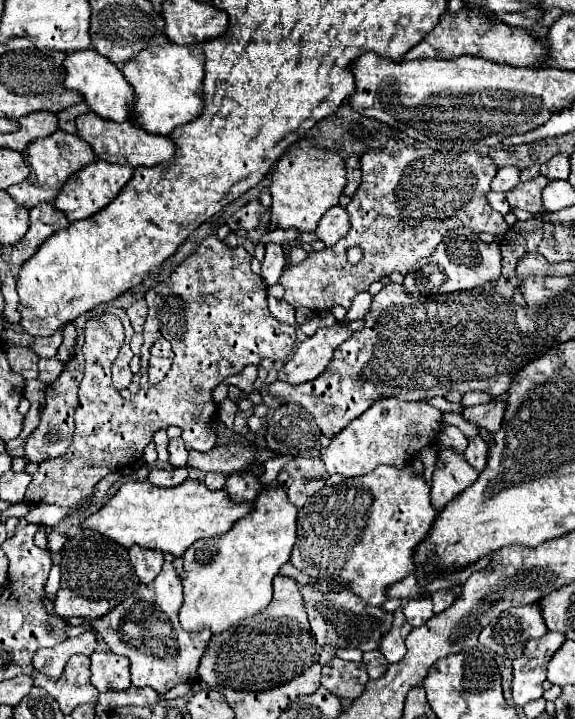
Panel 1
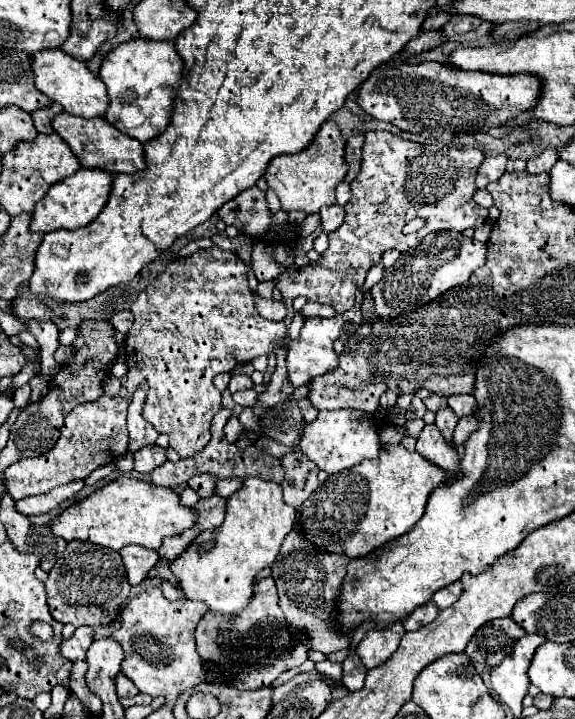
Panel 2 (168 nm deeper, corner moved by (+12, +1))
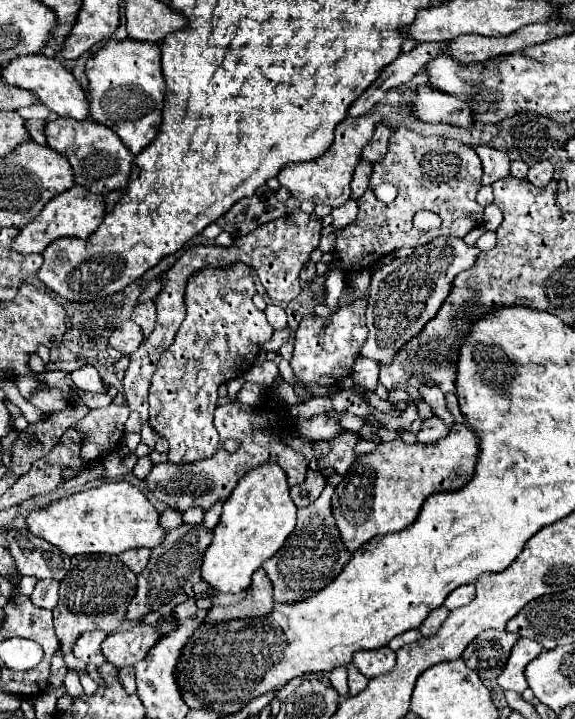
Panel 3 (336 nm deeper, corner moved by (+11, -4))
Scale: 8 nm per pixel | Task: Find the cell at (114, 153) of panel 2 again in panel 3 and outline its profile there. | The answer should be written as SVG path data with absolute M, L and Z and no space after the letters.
M57 118L45 124L45 138L47 146L63 154L71 164L75 184L101 196L125 188L135 156L121 142L121 138L117 138L117 134L113 134L113 130L109 130L107 126L101 126L91 118L81 122L73 118Z

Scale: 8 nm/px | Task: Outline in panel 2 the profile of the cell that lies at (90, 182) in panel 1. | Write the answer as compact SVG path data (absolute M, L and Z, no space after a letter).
M78 169L74 175L66 177L64 181L52 185L48 193L36 203L34 215L32 215L32 231L50 233L56 229L80 229L86 227L90 221L96 219L96 215L102 211L102 207L108 201L110 189L112 189L114 175L100 169Z

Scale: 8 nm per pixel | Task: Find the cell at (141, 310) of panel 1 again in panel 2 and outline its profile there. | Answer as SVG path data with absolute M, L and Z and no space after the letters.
M126 309L126 311L114 313L114 315L112 315L112 319L110 319L110 323L114 325L114 329L116 329L116 331L120 331L120 333L124 333L124 335L126 335L126 333L132 329L134 315L132 315L132 311L130 311L130 309Z

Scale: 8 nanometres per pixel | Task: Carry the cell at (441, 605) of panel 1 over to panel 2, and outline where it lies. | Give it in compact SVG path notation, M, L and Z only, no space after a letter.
M456 581L456 583L452 583L452 585L446 585L446 587L438 589L438 591L432 595L432 603L436 603L438 609L446 609L446 607L450 607L452 603L458 601L460 593L462 593L462 585L460 585L460 581Z

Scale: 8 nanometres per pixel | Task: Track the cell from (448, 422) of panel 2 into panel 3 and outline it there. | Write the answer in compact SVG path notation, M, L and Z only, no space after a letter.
M421 386L419 392L421 392L423 400L431 406L433 414L439 416L439 418L443 418L443 422L445 422L447 426L453 426L453 416L449 414L449 410L447 410L447 406L445 406L445 396L443 396L443 392L441 392L437 386Z

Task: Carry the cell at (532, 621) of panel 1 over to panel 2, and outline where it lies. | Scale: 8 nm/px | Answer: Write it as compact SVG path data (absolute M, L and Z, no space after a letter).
M512 617L488 621L488 625L482 625L470 639L466 655L474 661L496 667L504 657L508 657L508 653L512 653L510 645L524 635L526 631L520 629Z

